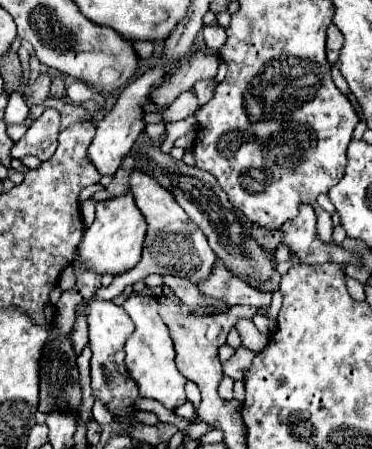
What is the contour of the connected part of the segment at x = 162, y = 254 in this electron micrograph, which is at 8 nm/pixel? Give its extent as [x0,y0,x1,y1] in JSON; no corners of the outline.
[95,172,217,300]

